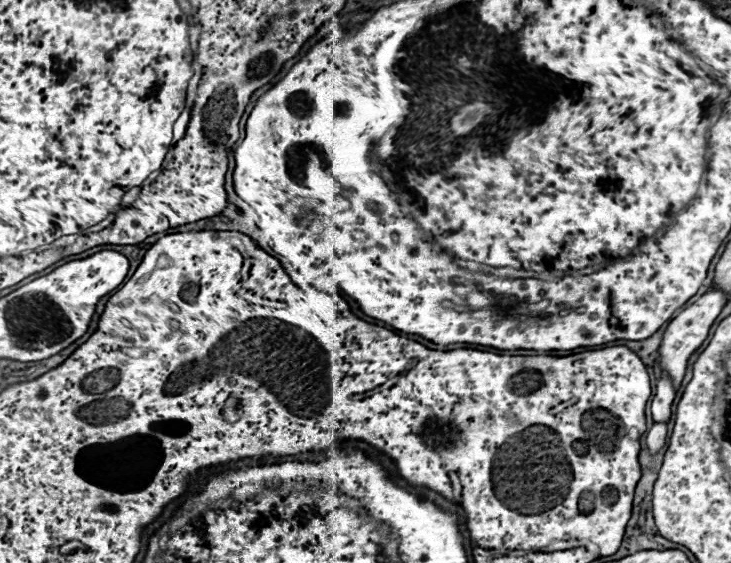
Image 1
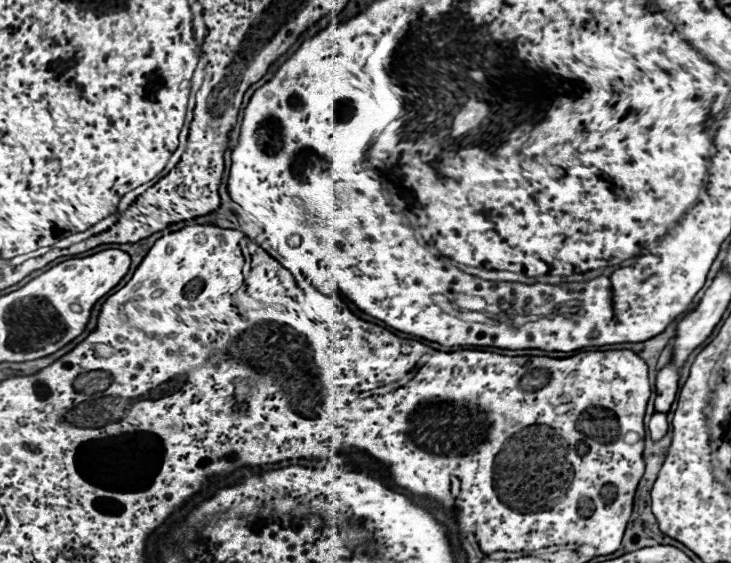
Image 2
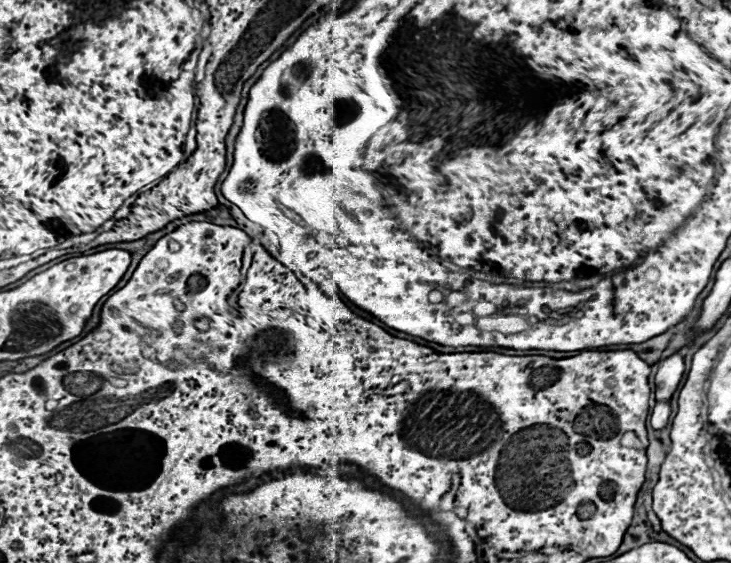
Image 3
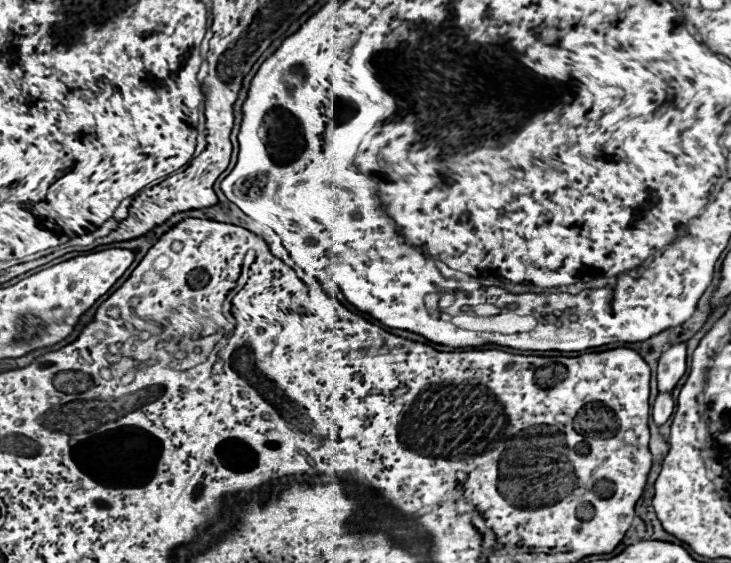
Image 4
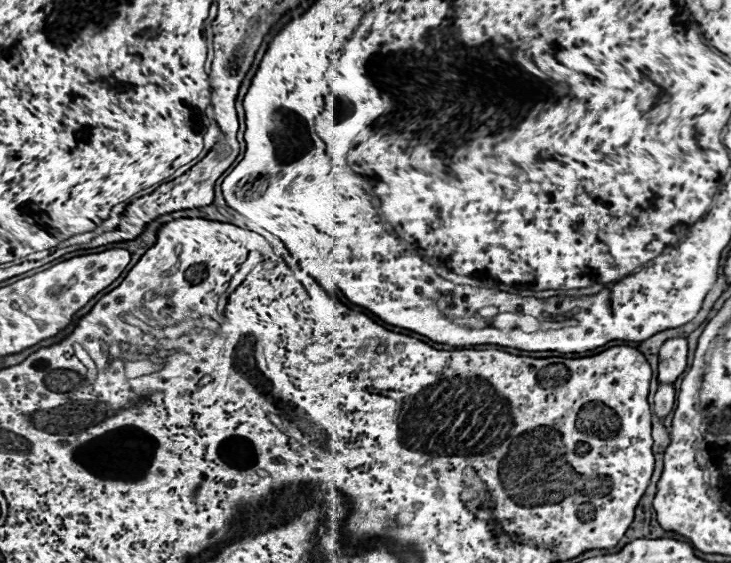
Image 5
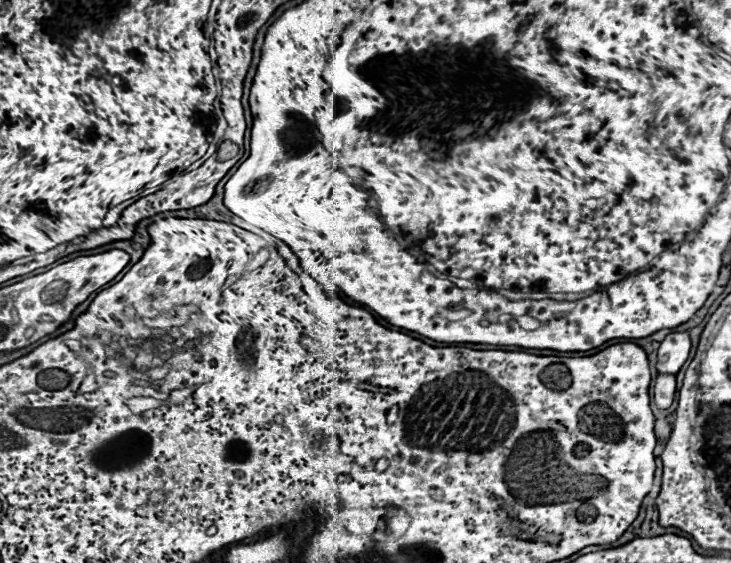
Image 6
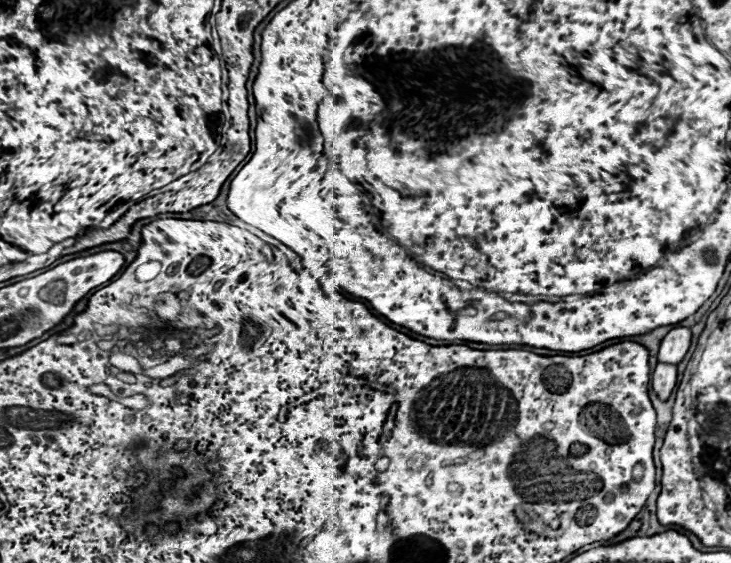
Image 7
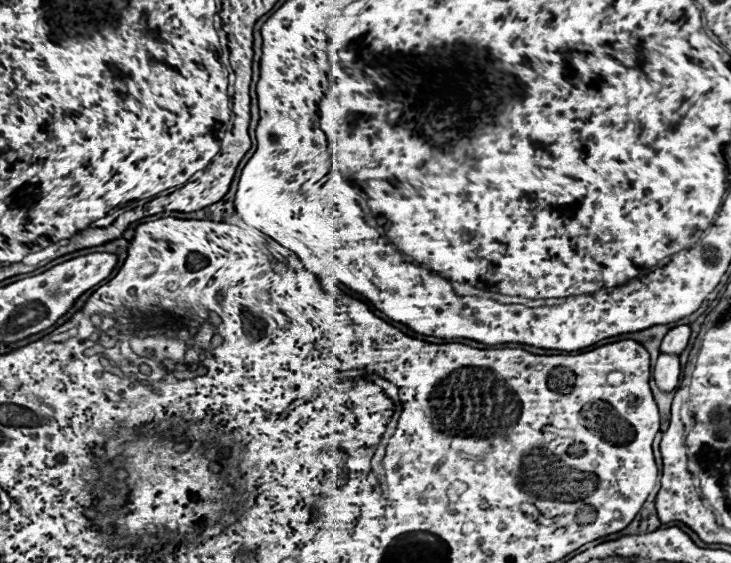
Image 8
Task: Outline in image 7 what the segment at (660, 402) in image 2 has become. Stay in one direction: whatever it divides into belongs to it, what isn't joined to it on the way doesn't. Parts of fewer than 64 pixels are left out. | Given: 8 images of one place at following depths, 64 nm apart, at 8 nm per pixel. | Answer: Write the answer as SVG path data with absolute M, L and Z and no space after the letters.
M672 328L660 344L658 360L678 364L688 352L688 346L690 346L690 328Z

